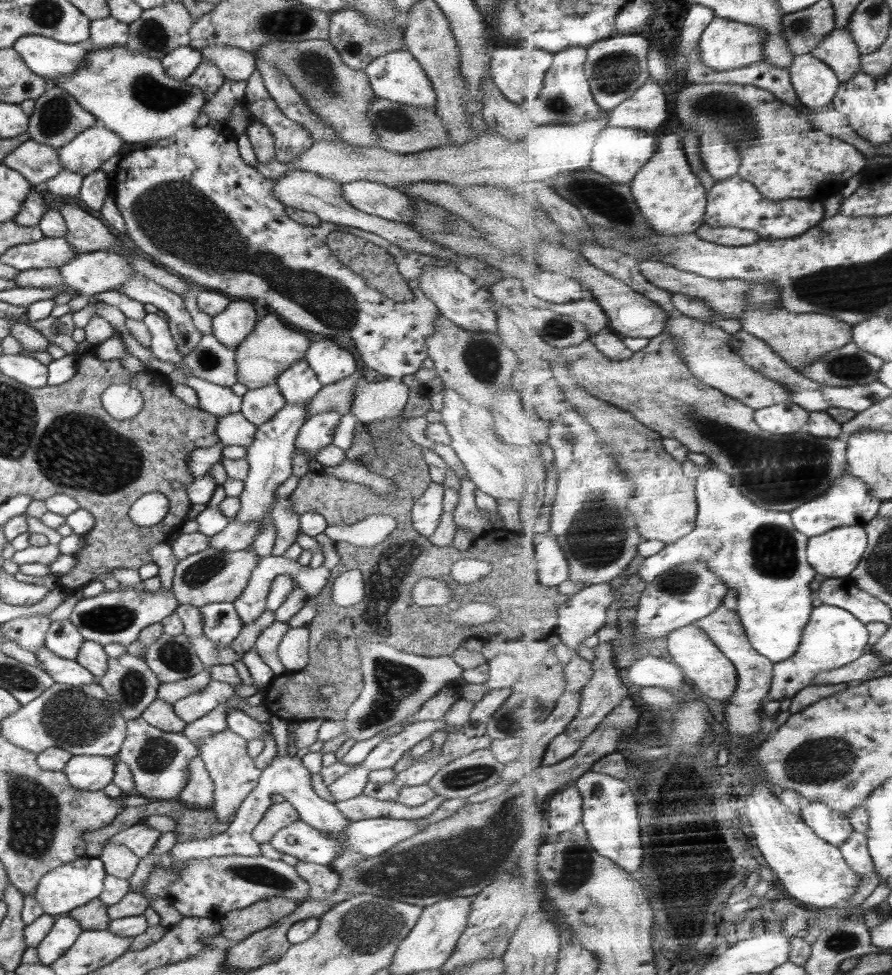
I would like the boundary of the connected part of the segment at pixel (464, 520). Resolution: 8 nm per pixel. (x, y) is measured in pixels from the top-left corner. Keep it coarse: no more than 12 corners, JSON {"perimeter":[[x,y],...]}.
{"perimeter":[[470,476],[460,482],[454,524],[478,539],[492,526],[475,503]]}

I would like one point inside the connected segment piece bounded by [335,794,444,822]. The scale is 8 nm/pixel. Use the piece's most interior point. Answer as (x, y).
(362, 807)

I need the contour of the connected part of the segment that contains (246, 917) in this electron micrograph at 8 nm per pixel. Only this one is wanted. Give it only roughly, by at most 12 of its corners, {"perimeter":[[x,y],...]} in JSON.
{"perimeter":[[272,896],[218,919],[232,942],[268,928],[297,905]]}

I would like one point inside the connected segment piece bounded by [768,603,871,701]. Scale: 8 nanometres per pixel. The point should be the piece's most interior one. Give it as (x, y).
(834, 637)

